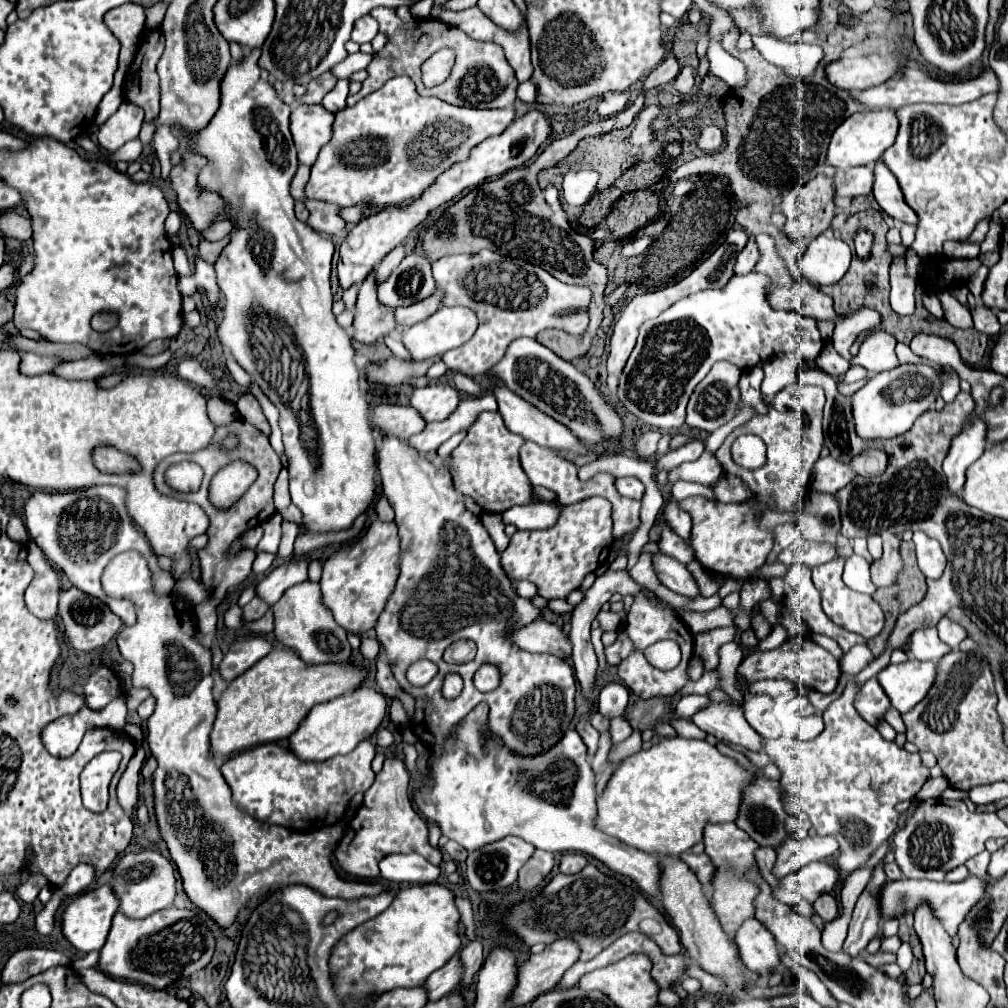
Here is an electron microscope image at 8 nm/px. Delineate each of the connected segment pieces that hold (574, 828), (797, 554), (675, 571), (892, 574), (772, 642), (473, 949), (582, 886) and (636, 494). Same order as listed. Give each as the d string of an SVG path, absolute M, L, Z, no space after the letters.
M478 704L466 720L454 728L452 736L462 742L468 754L450 754L454 748L446 744L446 754L440 760L434 762L432 756L426 756L418 762L424 784L416 794L416 804L422 816L438 822L442 834L456 840L468 852L514 834L540 850L590 854L610 870L634 878L646 894L656 894L660 876L658 858L604 834L596 826L596 778L586 760L586 744L580 734L568 730L564 740L550 752L532 760L520 760L520 756L512 756L512 752L488 732L486 720L488 704Z
M794 542L786 550L778 554L778 562L782 564L806 564L808 568L814 568L818 564L824 564L834 558L834 548L830 544L808 544L808 542Z
M656 552L654 554L654 568L656 568L656 574L658 574L660 582L666 588L670 588L676 594L686 596L690 600L696 598L696 596L700 596L696 580L688 572L688 568L684 568L678 560L672 560L672 558L664 556L662 552Z
M896 536L884 538L884 556L872 564L872 582L876 586L892 586L902 572L904 562L900 556L900 540Z
M778 624L778 626L774 626L772 634L768 636L768 640L764 640L764 644L758 644L758 648L760 650L772 650L772 648L780 646L786 640L788 640L788 630L782 624Z
M474 940L470 944L466 944L462 950L460 950L460 956L464 960L464 980L460 982L460 988L470 984L472 982L472 976L480 970L482 962L484 962L484 948L482 948L482 942Z
M588 864L582 872L572 876L556 874L538 896L524 900L508 914L506 926L528 946L536 942L552 944L558 938L572 938L582 946L580 960L598 956L616 938L630 930L640 930L652 938L664 954L678 954L682 950L678 930L668 924L664 914L654 908L636 886L622 884L620 880L600 872L594 864Z
M616 478L614 484L616 484L616 490L626 498L640 500L644 494L644 484L638 478Z

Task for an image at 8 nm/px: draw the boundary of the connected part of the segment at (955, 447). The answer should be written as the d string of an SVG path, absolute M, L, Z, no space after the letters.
M976 418L964 428L948 450L948 458L944 460L944 474L948 480L950 492L962 492L966 482L966 470L974 464L988 444L988 426L982 418Z

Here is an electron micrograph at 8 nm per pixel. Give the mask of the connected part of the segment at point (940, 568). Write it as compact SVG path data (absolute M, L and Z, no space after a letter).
M914 532L914 544L916 544L918 568L922 570L922 574L930 579L940 578L947 564L940 544L936 540L928 538L924 532Z

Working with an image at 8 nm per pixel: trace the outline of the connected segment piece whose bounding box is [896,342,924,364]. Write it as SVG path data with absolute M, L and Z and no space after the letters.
M898 342L898 344L896 344L896 354L898 354L898 358L900 358L900 362L902 362L902 364L904 364L904 362L908 362L908 364L924 362L922 358L918 358L918 356L910 350L910 346L906 346L906 344L902 344L902 342Z

